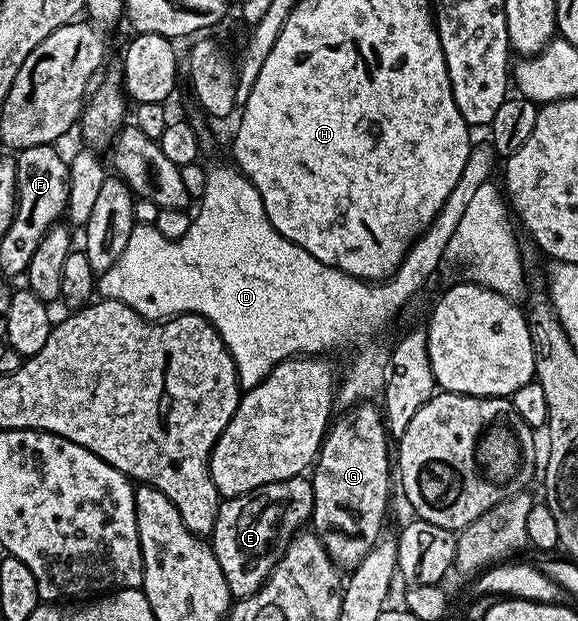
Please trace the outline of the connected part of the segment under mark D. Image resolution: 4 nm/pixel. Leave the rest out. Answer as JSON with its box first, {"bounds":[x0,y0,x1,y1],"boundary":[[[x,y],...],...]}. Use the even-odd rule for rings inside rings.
{"bounds":[97,143,497,390],"boundary":[[[476,143],[469,154],[469,162],[465,162],[465,170],[461,170],[461,178],[457,178],[457,186],[453,186],[453,190],[449,193],[449,198],[445,198],[445,206],[441,206],[441,210],[435,215],[435,221],[430,224],[427,231],[411,245],[411,250],[408,252],[399,269],[393,273],[387,280],[378,282],[368,282],[366,280],[358,280],[356,276],[347,276],[339,268],[331,268],[325,262],[317,262],[317,258],[313,258],[313,254],[309,254],[305,250],[301,250],[301,246],[297,246],[293,242],[289,242],[276,228],[269,222],[269,218],[265,214],[265,206],[261,202],[261,194],[257,194],[257,190],[253,186],[253,182],[247,179],[238,168],[228,166],[228,168],[207,168],[207,185],[205,186],[205,194],[198,201],[199,213],[194,213],[189,230],[185,234],[185,238],[180,240],[170,240],[169,238],[161,238],[161,234],[155,229],[154,224],[136,224],[133,234],[129,238],[129,246],[125,246],[125,254],[121,254],[121,258],[117,258],[117,262],[113,262],[113,266],[109,266],[109,270],[105,270],[97,280],[97,292],[100,297],[116,300],[117,302],[125,302],[137,314],[141,314],[147,320],[164,321],[170,320],[172,316],[184,316],[192,312],[198,316],[203,316],[214,326],[217,334],[221,334],[221,338],[225,342],[225,346],[229,350],[229,354],[235,363],[235,373],[239,379],[240,389],[246,390],[257,386],[262,382],[271,371],[274,370],[283,360],[289,360],[297,356],[317,356],[320,354],[331,354],[334,348],[347,348],[350,344],[359,344],[366,336],[371,336],[374,332],[379,332],[423,287],[427,284],[427,279],[434,274],[439,268],[439,263],[444,263],[446,246],[449,245],[449,238],[453,235],[453,230],[457,229],[457,222],[464,215],[468,203],[475,196],[476,191],[481,187],[482,183],[490,181],[493,174],[491,171],[495,168],[497,157],[494,148],[490,143]]]}

